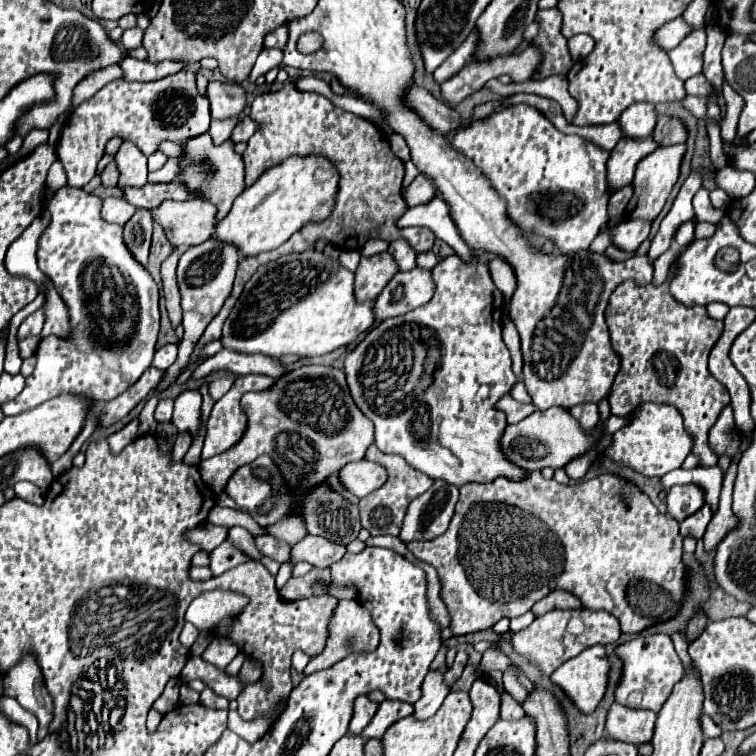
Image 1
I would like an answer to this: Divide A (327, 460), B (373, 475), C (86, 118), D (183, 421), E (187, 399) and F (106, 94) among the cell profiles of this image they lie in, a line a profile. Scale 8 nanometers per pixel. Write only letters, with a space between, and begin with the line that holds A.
A
B
C F
D E

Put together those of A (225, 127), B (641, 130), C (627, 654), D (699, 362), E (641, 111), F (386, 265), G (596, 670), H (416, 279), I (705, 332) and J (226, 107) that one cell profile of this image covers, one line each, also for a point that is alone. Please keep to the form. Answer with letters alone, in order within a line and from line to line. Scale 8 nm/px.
A
B E
C
D I
F
G
H
J

